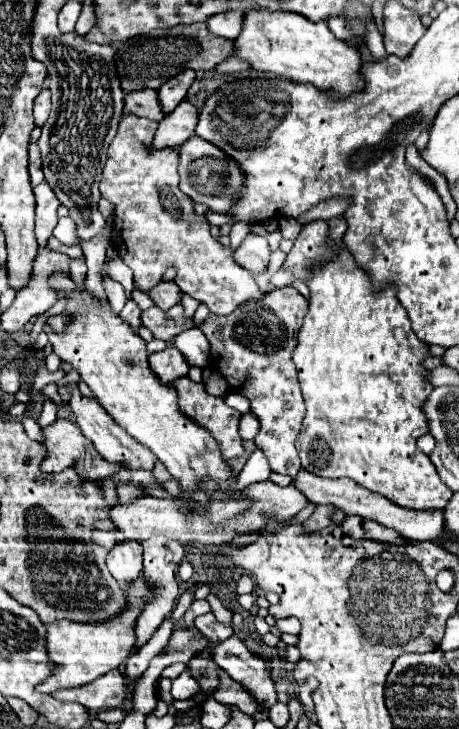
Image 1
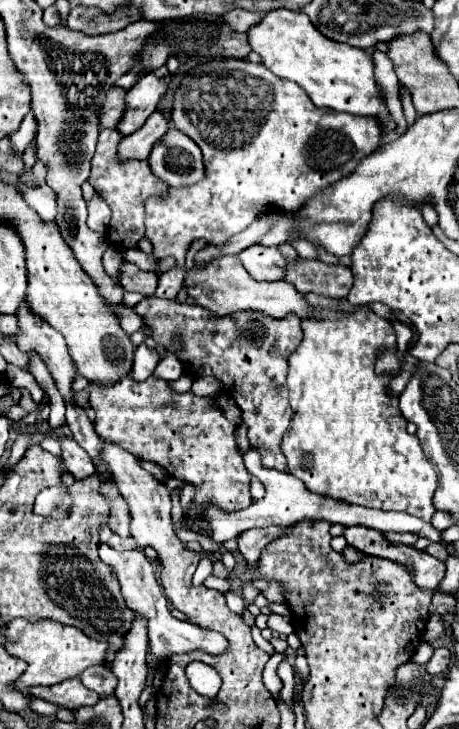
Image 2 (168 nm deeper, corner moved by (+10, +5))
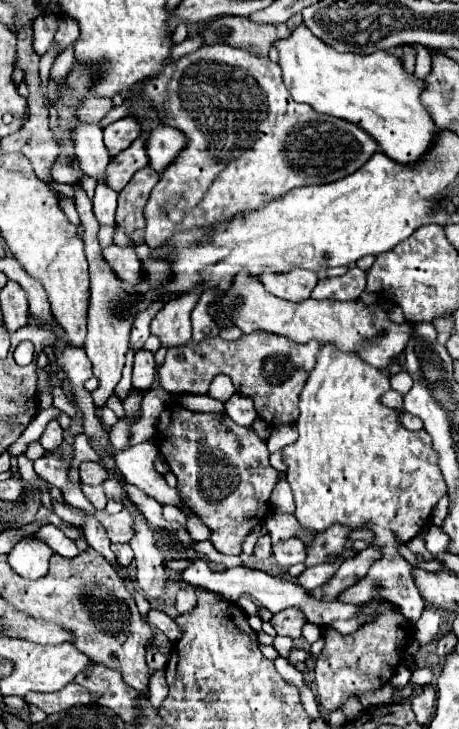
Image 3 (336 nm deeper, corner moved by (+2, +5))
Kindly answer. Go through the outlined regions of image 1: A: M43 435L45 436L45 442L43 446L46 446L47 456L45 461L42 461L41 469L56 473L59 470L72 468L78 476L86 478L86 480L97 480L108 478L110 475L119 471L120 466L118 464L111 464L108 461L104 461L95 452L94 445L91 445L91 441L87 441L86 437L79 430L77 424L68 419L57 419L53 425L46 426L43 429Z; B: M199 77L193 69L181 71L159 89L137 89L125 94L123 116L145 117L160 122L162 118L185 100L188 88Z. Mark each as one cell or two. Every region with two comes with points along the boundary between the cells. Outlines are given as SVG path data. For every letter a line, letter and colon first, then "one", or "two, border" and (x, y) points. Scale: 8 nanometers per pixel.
A: one
B: two, border (157, 90), (157, 102), (165, 115)

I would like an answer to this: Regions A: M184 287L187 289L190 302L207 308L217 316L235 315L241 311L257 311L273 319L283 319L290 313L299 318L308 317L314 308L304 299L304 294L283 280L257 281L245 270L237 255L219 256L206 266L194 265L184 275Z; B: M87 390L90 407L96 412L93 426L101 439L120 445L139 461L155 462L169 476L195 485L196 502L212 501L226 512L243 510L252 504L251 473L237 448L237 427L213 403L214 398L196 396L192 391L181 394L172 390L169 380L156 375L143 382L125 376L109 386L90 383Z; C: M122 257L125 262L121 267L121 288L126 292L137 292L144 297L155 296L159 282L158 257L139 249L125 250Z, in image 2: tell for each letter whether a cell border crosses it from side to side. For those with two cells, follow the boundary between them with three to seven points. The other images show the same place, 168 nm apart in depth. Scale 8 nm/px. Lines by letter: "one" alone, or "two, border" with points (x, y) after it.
A: one
B: one
C: two, border (125, 262), (131, 262), (143, 270), (156, 271)

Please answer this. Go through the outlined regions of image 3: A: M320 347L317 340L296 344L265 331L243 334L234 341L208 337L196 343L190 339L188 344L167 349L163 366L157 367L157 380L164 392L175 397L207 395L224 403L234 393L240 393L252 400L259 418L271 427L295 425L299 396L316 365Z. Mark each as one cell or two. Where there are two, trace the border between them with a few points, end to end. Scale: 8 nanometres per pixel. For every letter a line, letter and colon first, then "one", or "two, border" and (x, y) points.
A: two, border (237, 392), (231, 380), (224, 373), (219, 373), (210, 382), (207, 394)

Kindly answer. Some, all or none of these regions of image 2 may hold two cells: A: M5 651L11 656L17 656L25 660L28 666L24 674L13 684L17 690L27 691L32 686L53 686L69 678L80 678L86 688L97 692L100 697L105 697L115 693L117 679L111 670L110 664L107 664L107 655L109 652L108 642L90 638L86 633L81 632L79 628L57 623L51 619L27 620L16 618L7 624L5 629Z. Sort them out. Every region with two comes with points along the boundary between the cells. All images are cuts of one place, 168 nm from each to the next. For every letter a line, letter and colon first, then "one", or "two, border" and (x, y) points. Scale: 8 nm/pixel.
A: two, border (106, 664), (90, 665), (78, 677)

